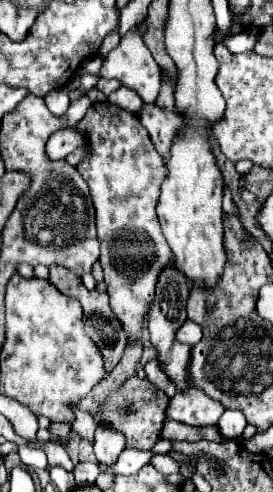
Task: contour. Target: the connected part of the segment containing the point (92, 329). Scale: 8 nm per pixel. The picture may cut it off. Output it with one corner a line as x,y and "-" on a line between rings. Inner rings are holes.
79,285
75,287
75,297
83,307
85,331
97,343
105,359
105,371
109,373
119,363
127,345
127,337
123,335
123,329
119,327
119,323
111,319
107,293
87,291
83,285

